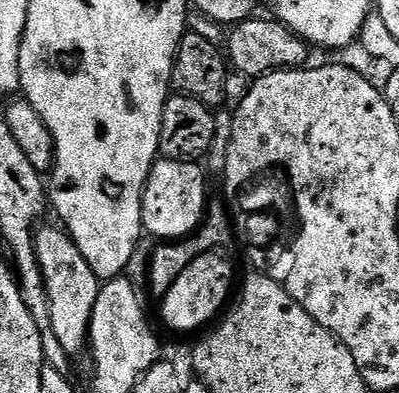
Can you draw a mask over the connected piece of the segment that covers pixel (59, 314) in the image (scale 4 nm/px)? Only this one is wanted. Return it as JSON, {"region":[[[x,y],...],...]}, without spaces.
{"region":[[[56,224],[44,225],[36,230],[33,249],[37,253],[37,262],[49,300],[51,331],[55,331],[55,339],[59,339],[63,351],[70,355],[81,352],[84,354],[89,343],[91,315],[95,311],[95,299],[99,299],[102,282],[95,275],[95,271],[91,271],[87,259],[83,259],[79,247],[64,228]]]}

